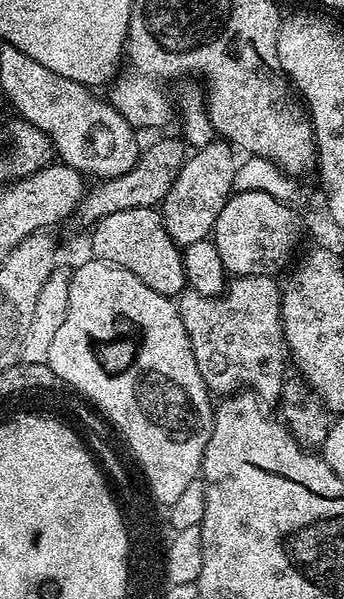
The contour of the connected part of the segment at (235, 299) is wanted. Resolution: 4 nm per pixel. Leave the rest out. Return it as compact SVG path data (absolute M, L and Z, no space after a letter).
M238 275L218 297L204 297L202 293L185 289L178 296L182 325L190 337L190 349L194 349L194 361L198 361L198 373L206 381L208 390L216 397L227 397L247 389L261 400L279 400L280 390L286 378L286 348L284 322L280 308L281 284L270 275Z

